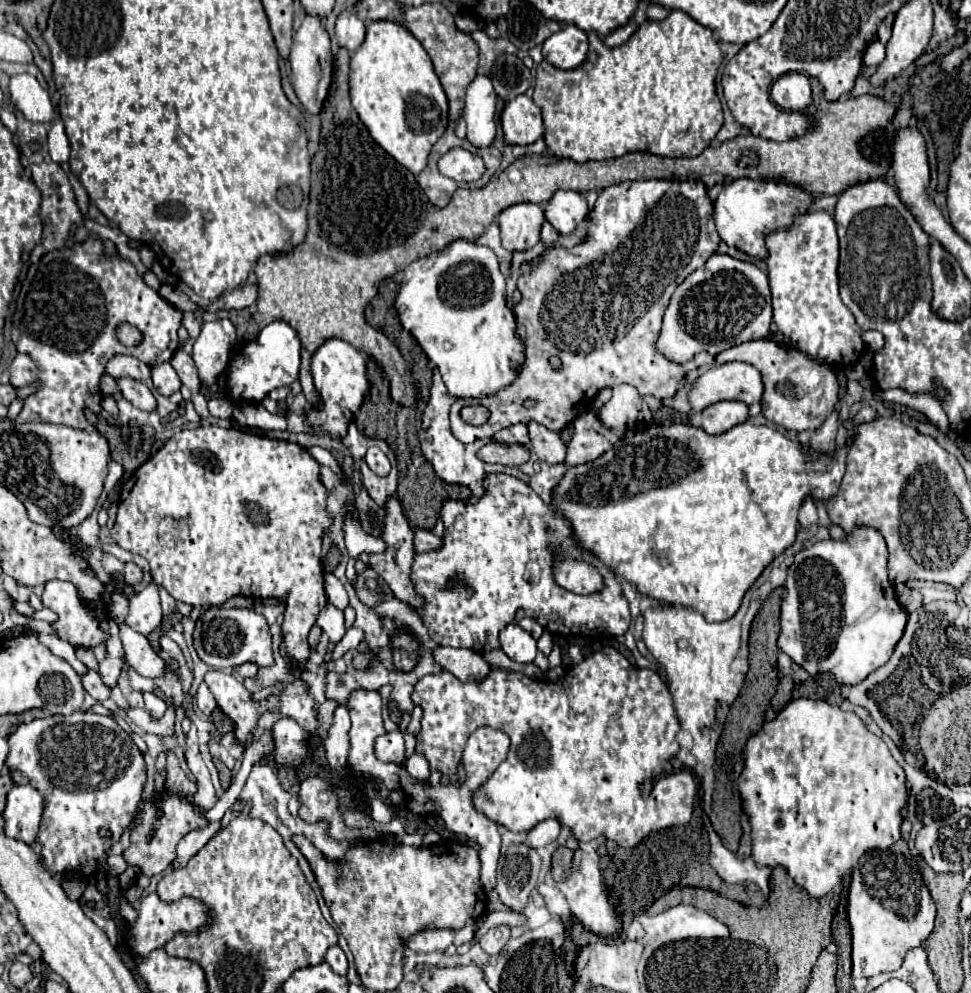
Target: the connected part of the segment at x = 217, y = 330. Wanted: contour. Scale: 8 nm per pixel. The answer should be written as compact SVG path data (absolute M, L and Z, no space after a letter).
M219 319L215 323L205 323L199 339L193 347L193 361L197 365L203 385L213 385L231 353L235 341L235 325L229 319Z

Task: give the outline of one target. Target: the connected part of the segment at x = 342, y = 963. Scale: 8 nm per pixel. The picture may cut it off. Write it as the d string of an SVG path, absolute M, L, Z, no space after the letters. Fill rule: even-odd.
M339 945L331 947L325 955L325 963L337 973L337 975L347 975L347 969L349 969L349 963L347 963L347 957L343 953L343 949Z

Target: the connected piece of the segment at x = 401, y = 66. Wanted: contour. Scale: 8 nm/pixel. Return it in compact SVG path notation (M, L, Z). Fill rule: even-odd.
M373 21L367 27L367 37L363 45L351 55L351 103L359 119L365 123L373 139L395 157L413 175L419 175L427 167L427 157L445 129L447 129L447 97L435 75L433 63L423 49L423 45L401 25L393 21Z

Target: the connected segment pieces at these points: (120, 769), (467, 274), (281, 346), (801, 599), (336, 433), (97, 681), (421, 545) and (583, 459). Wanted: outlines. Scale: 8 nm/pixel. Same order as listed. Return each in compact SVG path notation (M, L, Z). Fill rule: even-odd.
M75 711L73 715L69 717L63 717L63 715L51 715L51 717L45 717L45 719L35 719L31 723L21 723L17 727L17 731L13 735L9 735L9 755L5 759L5 765L9 767L9 773L11 773L11 779L17 783L17 785L23 785L23 783L29 783L31 787L35 787L43 799L45 799L45 807L43 807L43 815L41 815L41 827L37 831L37 843L41 845L41 861L43 865L47 867L47 871L51 873L61 873L61 875L69 875L69 873L79 873L83 877L93 877L97 875L99 871L103 871L105 867L105 855L107 855L107 849L111 849L123 835L123 831L131 825L131 821L135 819L135 813L139 809L139 803L141 803L141 795L143 795L143 787L147 783L147 769L145 769L145 761L143 761L143 753L137 749L137 745L133 743L131 735L121 729L117 725L117 721L113 717L103 717L103 715L93 715L93 713L87 713L87 711ZM105 827L111 831L111 837L105 839L105 837L99 837L99 829Z
M459 239L449 243L443 251L413 261L403 271L395 309L401 325L417 339L421 349L441 371L441 377L453 397L493 395L501 387L513 383L523 365L523 343L517 337L513 309L505 299L505 277L501 275L499 261L489 247Z
M285 321L269 323L255 341L237 349L229 361L229 391L235 403L259 403L269 391L287 387L299 377L299 337Z
M857 525L843 541L815 541L811 547L795 553L795 561L787 571L787 595L781 603L781 633L777 647L815 679L823 673L833 673L839 687L857 685L885 665L907 625L907 613L897 603L893 583L887 577L887 557L883 535L865 525Z
M327 339L311 357L311 375L315 381L315 389L321 397L321 405L307 409L305 423L339 439L345 435L349 423L353 421L353 415L361 407L369 389L361 351L357 351L351 343L343 339Z
M87 669L87 671L81 675L81 683L83 683L85 691L87 691L91 697L95 697L97 701L109 699L109 691L111 691L111 689L101 683L101 677L97 675L97 671Z
M415 529L413 531L413 545L415 545L415 553L427 553L431 549L441 547L441 539L435 537L431 531Z
M583 413L575 419L575 423L573 423L575 433L573 433L571 441L567 443L565 467L589 463L611 447L611 443L591 427L593 421L595 421L595 417L591 413Z

